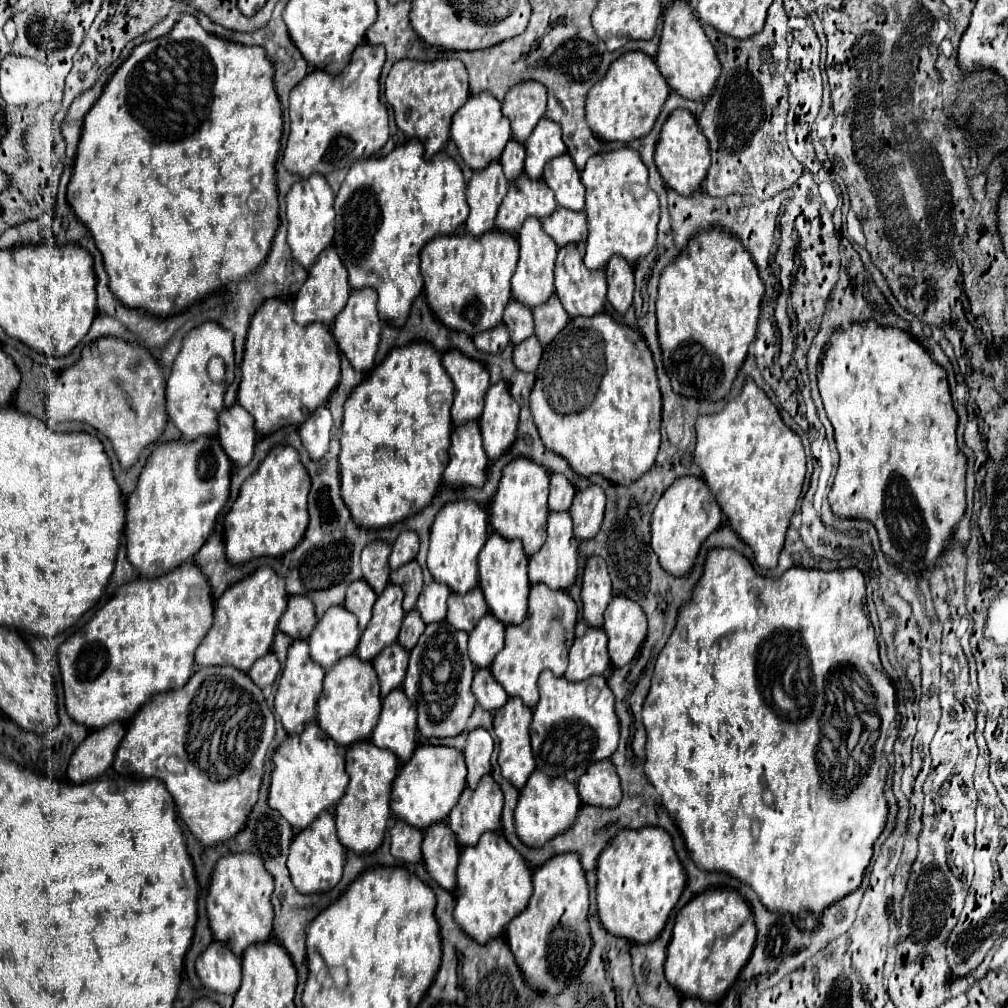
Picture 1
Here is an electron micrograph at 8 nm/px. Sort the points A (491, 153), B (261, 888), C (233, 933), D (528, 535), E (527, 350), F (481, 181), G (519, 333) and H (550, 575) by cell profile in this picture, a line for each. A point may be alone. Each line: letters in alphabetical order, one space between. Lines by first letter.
A
B C
D
E
F
G
H

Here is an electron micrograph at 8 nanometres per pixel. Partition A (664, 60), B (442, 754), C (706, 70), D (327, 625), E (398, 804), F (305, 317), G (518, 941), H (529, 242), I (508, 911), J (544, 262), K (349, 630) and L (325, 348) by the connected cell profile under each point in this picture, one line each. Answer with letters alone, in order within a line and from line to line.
A C
B E
D K
F
G
H J
I
L

